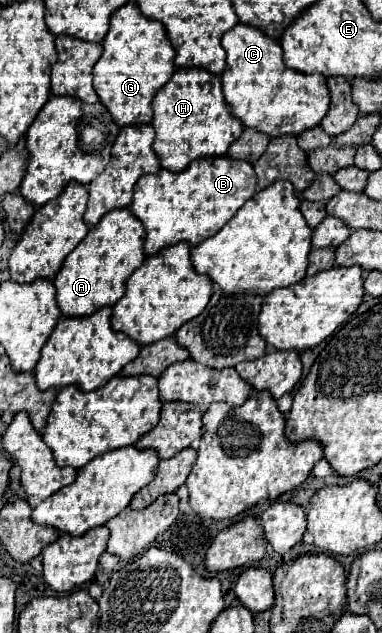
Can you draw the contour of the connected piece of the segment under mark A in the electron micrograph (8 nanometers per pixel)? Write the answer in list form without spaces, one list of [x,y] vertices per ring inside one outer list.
[[[129,208],[111,210],[101,218],[97,226],[79,242],[79,246],[65,258],[53,284],[57,288],[57,302],[65,318],[85,318],[99,308],[113,306],[125,294],[125,284],[133,270],[137,270],[143,260],[145,230],[137,218],[133,218]]]

